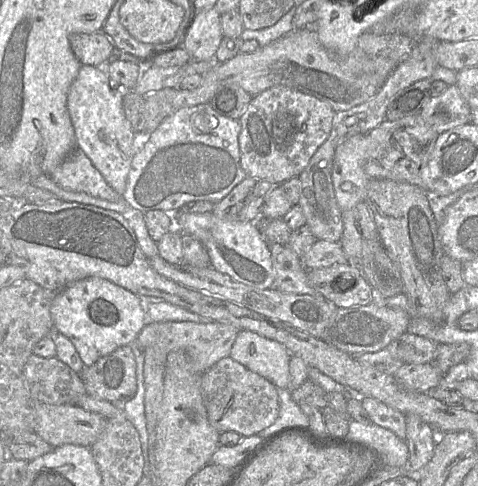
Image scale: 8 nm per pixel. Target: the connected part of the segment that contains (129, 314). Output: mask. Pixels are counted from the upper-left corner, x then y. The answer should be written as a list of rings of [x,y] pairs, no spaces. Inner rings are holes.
[[[97,277],[79,280],[54,294],[50,312],[53,327],[73,343],[85,367],[121,346],[131,345],[146,325],[138,296]]]

